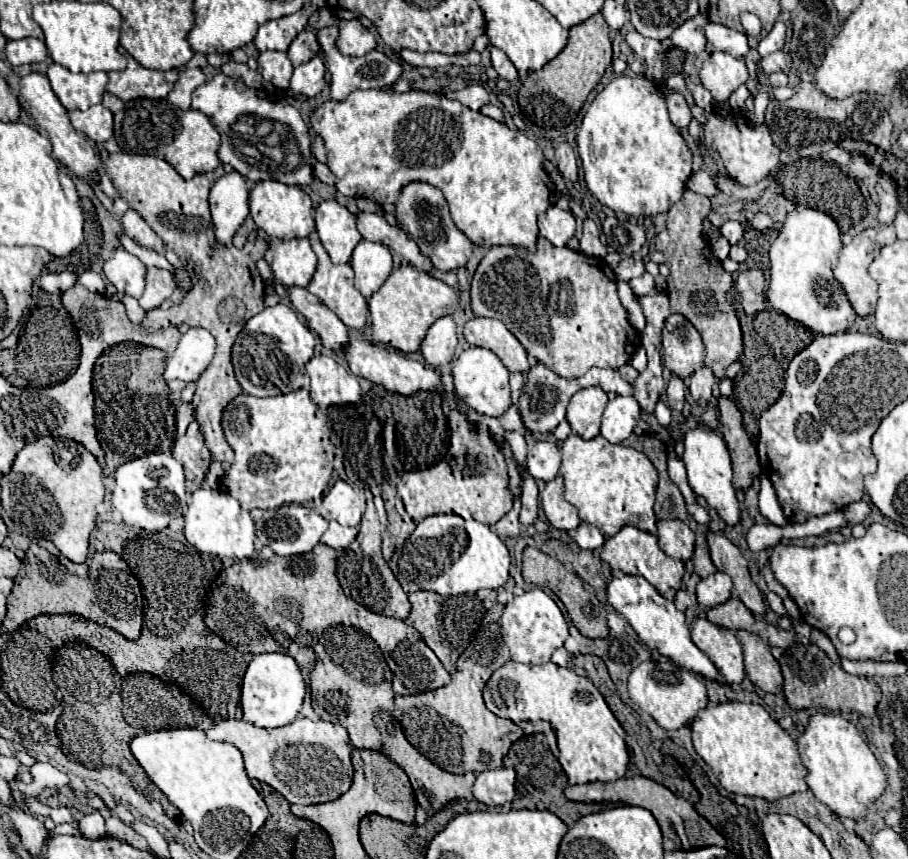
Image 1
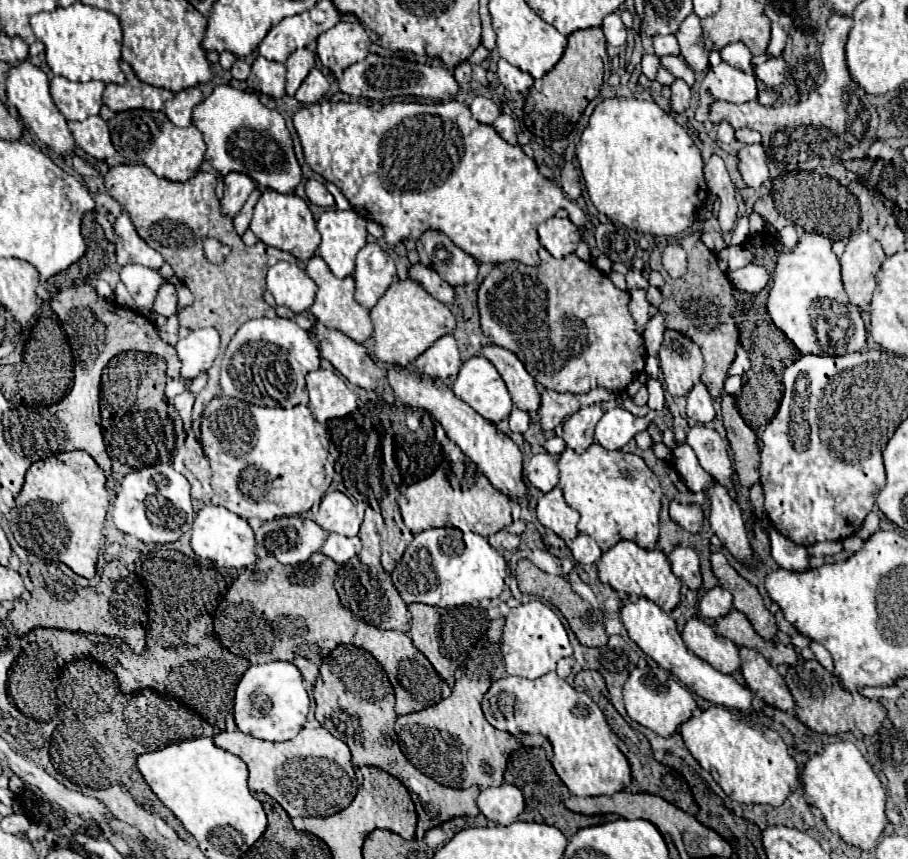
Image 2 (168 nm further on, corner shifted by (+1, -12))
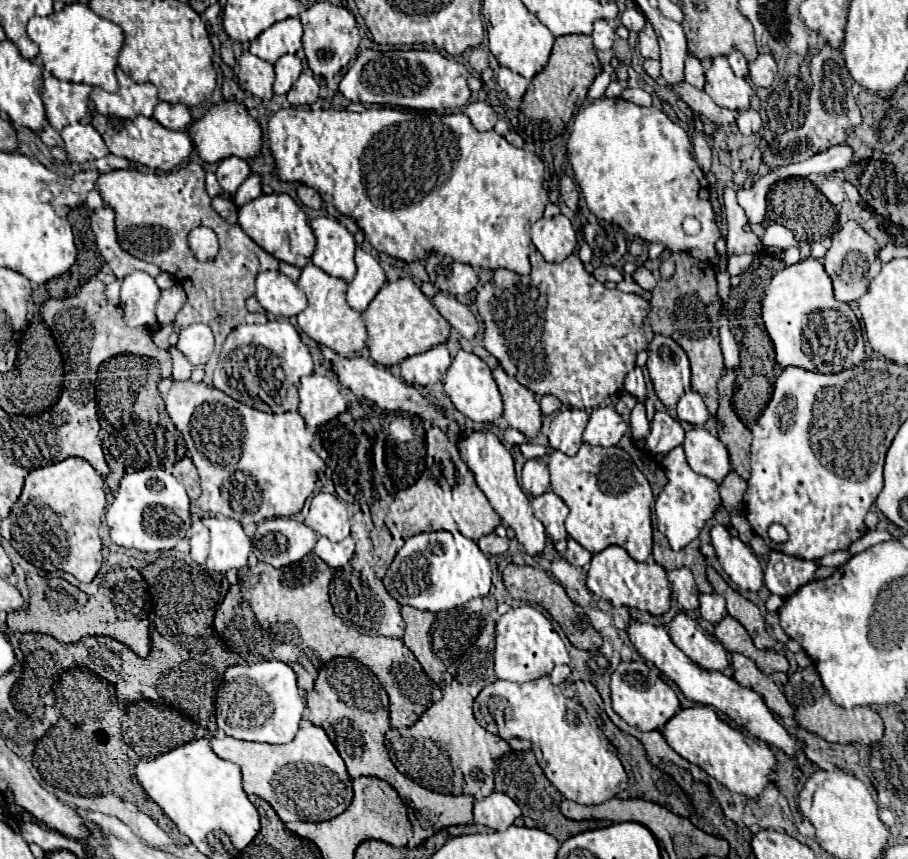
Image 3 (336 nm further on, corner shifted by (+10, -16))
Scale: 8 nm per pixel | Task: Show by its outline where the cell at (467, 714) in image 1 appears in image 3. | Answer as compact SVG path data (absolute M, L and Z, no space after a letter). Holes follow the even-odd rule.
M471 646L459 659L455 676L473 678L467 678L467 684L453 678L453 682L443 688L443 698L429 706L413 726L401 730L391 728L385 734L385 740L393 750L393 764L419 786L441 794L463 792L471 794L475 800L481 800L493 792L495 760L512 749L498 735L489 734L485 728L481 728L473 718L473 700L487 686L485 674L487 670L493 670L493 653L494 650L491 654L487 648Z

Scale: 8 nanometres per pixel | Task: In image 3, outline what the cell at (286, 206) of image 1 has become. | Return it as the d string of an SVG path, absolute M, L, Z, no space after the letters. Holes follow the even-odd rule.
M261 194L259 198L247 202L243 208L239 208L239 226L253 242L257 242L265 252L273 254L277 260L283 260L297 268L303 268L311 262L315 236L303 208L291 196Z

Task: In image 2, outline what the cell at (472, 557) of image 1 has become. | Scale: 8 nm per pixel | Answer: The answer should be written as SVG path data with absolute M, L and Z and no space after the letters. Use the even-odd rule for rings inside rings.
M432 528L416 534L392 572L394 586L406 604L422 602L438 608L498 598L504 588L504 576L506 562L488 540L480 534L466 534L456 528Z

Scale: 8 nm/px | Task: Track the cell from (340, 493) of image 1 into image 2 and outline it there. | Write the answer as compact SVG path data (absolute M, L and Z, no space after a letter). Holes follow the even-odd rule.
M328 492L322 498L314 522L322 526L326 532L338 532L344 536L356 536L360 528L356 506L342 492Z

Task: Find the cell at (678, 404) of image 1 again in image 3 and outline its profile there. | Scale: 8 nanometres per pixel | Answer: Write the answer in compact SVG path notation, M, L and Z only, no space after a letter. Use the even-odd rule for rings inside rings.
M655 412L651 434L647 436L647 450L649 454L667 454L675 446L679 446L685 438L685 430L677 420L673 420L665 412Z

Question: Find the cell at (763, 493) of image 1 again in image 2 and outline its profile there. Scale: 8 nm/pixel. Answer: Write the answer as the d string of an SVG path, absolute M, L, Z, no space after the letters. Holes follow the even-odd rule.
M774 526L770 528L768 536L772 542L772 558L780 568L790 572L806 572L810 568L810 556L804 546L798 546L780 532L776 532Z

